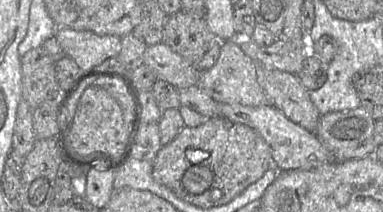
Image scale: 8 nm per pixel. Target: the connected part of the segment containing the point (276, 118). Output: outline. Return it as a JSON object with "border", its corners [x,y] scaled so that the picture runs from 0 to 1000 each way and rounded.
{"border":[[[577,486],[572,547],[640,585],[671,618],[702,684],[715,783],[728,802],[802,802],[875,759],[822,623],[768,580],[710,495],[637,500]]]}

